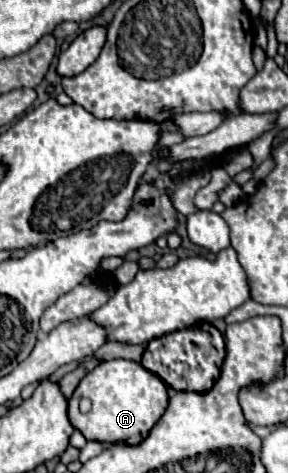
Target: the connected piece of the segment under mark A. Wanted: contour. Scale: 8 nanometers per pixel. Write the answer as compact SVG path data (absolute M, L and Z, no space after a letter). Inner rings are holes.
M110 360L110 362L100 362L92 372L88 372L74 396L68 400L68 418L74 428L78 428L86 440L98 440L98 442L120 442L126 440L128 444L138 444L146 438L150 428L158 422L158 418L164 414L168 406L168 386L152 372L148 372L144 366L140 366L134 360ZM82 396L88 396L92 400L92 410L88 414L82 414L78 408L78 400Z

